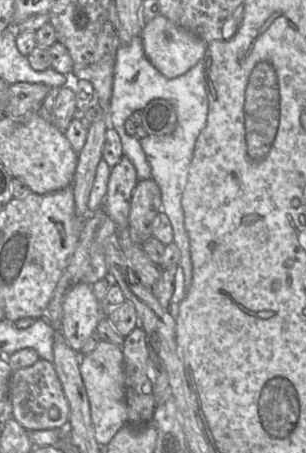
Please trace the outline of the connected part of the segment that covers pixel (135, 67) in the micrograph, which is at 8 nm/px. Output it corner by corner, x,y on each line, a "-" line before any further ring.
140,36
127,45
120,45
116,53
112,96
109,108
109,125
124,127
125,121
136,110
143,110
153,99
169,101
177,117
174,131
167,137
146,136
139,143
151,167
152,179
161,191
161,211
164,212
173,229
173,242
180,251
179,265
184,273
184,294
192,281
192,263
189,238
184,226
182,196
188,179
188,170
193,157
196,140
204,128
208,115
208,98
205,85
205,62
198,62
185,74
167,79
150,63
144,53

